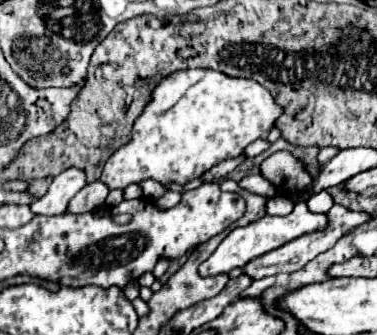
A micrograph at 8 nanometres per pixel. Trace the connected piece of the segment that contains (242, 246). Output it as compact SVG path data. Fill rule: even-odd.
M299 202L295 204L293 212L289 216L263 216L261 220L253 222L253 224L247 224L245 228L235 228L219 246L217 250L199 266L199 274L201 276L217 276L217 274L227 274L229 270L233 268L243 268L249 260L257 258L257 256L263 256L303 234L309 234L309 232L315 232L315 230L321 230L325 228L327 220L325 220L325 214L313 214L309 212L307 204L305 202Z

